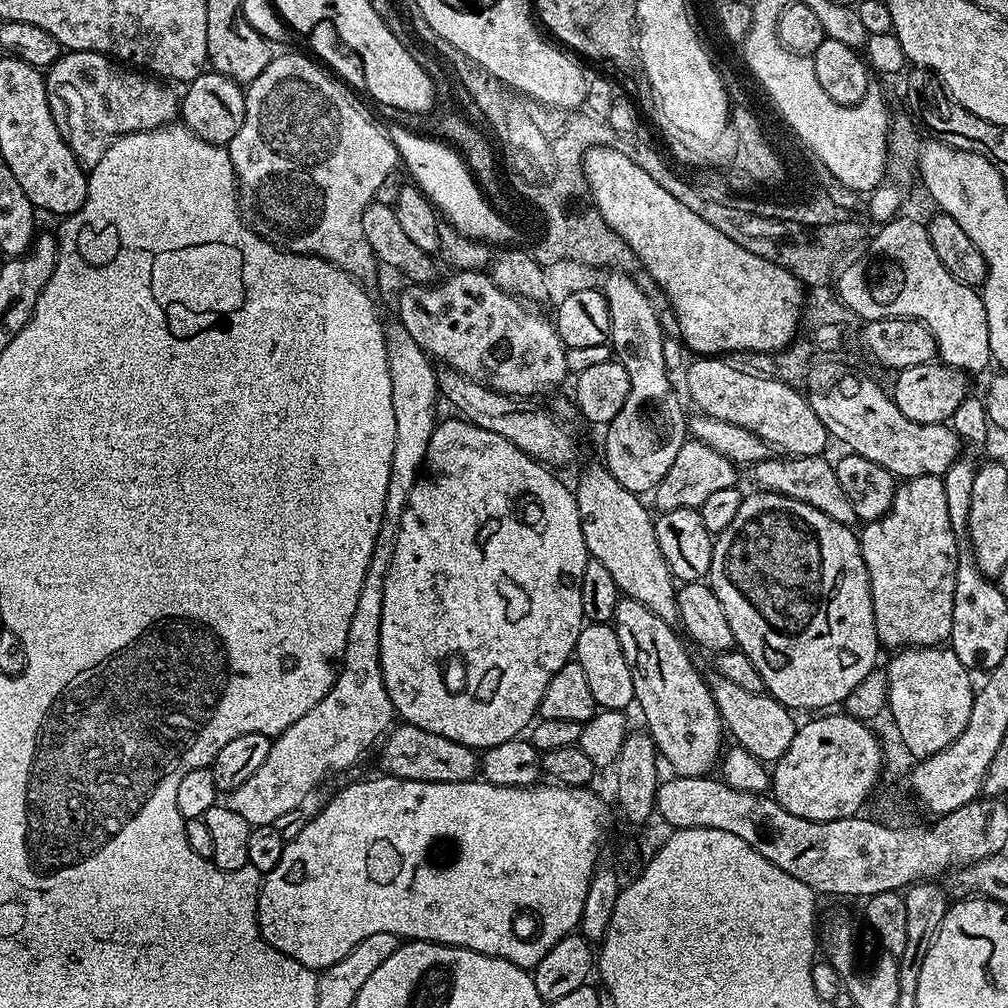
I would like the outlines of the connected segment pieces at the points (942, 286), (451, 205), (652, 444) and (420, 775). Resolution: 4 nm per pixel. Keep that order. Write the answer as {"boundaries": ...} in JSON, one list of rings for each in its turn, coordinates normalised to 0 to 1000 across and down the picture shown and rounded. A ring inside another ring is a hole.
{"boundaries":[[[[888,216],[874,225],[873,231],[860,239],[857,254],[850,256],[832,270],[827,278],[827,286],[833,298],[854,318],[863,317],[909,317],[918,321],[927,333],[932,356],[944,365],[959,371],[972,369],[984,361],[982,351],[982,327],[978,327],[978,304],[975,293],[969,287],[958,284],[931,260],[927,244],[923,244],[921,227],[909,218]]],[[[392,122],[383,130],[392,143],[396,160],[400,166],[402,163],[408,174],[408,180],[419,188],[421,194],[448,225],[463,235],[489,244],[506,244],[513,239],[514,230],[509,222],[490,208],[489,201],[481,194],[464,163],[451,147],[435,137],[413,133]]],[[[610,268],[604,269],[602,271],[602,273],[600,273],[598,275],[598,278],[597,278],[597,289],[599,291],[599,295],[601,296],[601,300],[605,304],[605,323],[607,324],[607,331],[605,334],[605,344],[609,350],[610,356],[614,357],[614,359],[617,363],[621,363],[621,371],[625,371],[625,391],[621,391],[621,400],[618,401],[617,407],[613,407],[613,415],[609,415],[606,419],[604,419],[604,421],[601,422],[600,429],[603,429],[603,430],[601,430],[599,433],[599,453],[597,453],[597,456],[598,456],[598,459],[601,461],[601,463],[605,466],[605,470],[609,470],[609,474],[613,474],[613,478],[617,478],[617,482],[621,482],[621,486],[625,486],[626,488],[629,488],[632,490],[640,490],[639,488],[646,489],[648,486],[650,486],[651,483],[654,482],[655,479],[657,478],[657,474],[661,474],[661,466],[665,466],[665,461],[668,460],[669,454],[671,453],[671,451],[673,451],[673,446],[677,446],[677,442],[679,441],[679,438],[684,436],[685,432],[684,432],[684,426],[683,426],[684,414],[681,412],[681,410],[679,411],[680,398],[677,396],[677,393],[676,393],[677,398],[675,398],[675,393],[673,390],[671,390],[670,383],[667,382],[666,375],[668,375],[668,374],[665,372],[665,368],[663,367],[663,365],[661,363],[661,359],[658,358],[658,343],[659,343],[659,336],[661,334],[661,328],[659,328],[658,323],[655,322],[655,313],[653,311],[651,311],[651,306],[649,303],[647,303],[646,296],[643,295],[642,292],[639,291],[638,288],[635,287],[633,283],[635,283],[635,282],[632,281],[632,279],[630,277],[628,277],[626,274],[622,274],[619,270],[613,270]]],[[[394,717],[380,731],[376,742],[376,765],[382,770],[394,770],[395,772],[414,774],[415,776],[462,776],[469,773],[474,766],[473,743],[458,740],[458,736],[446,736],[446,732],[438,732],[438,728],[427,728],[427,724],[419,724],[410,718]]]]}

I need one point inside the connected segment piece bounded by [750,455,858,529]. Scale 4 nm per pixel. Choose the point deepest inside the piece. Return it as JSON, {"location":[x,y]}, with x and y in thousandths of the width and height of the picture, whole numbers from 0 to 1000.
{"location":[806,475]}

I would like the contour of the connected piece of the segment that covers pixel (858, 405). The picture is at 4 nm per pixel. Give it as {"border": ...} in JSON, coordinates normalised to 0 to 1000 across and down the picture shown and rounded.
{"border":[[[837,367],[822,381],[810,381],[801,386],[802,402],[812,411],[826,438],[834,437],[846,452],[863,454],[871,458],[890,475],[931,472],[951,455],[954,438],[939,420],[917,421],[907,419],[891,405],[886,394],[869,377],[852,373],[847,367]]]}

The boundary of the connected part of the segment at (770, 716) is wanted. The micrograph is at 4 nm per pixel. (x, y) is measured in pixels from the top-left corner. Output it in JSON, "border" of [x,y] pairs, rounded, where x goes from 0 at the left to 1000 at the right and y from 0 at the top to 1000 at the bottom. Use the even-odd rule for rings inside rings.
{"border":[[[706,669],[701,672],[702,684],[706,686],[708,696],[714,705],[714,711],[718,717],[721,729],[726,730],[733,741],[739,742],[749,754],[755,756],[769,756],[784,744],[784,736],[788,736],[788,728],[792,721],[792,714],[789,714],[787,707],[778,698],[762,689],[761,686],[745,688],[736,685],[724,677],[723,673],[713,669]]]}

